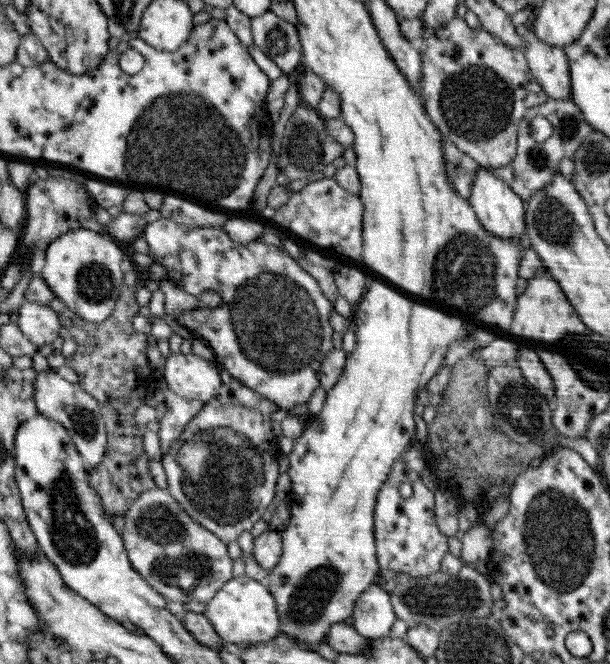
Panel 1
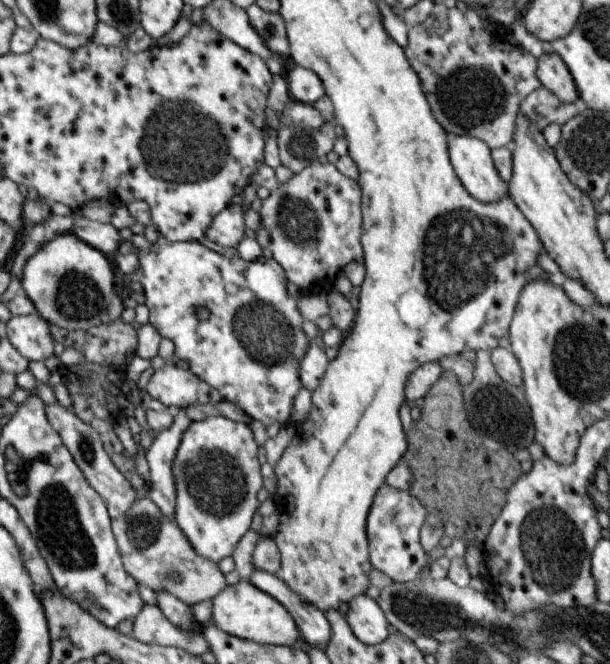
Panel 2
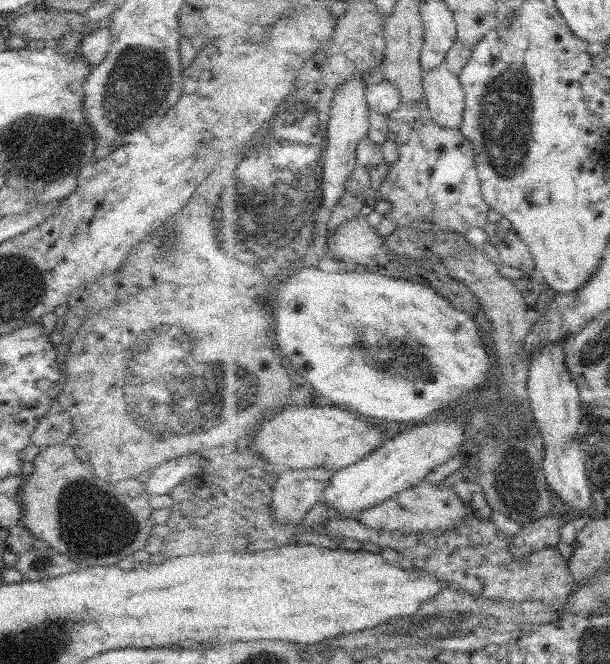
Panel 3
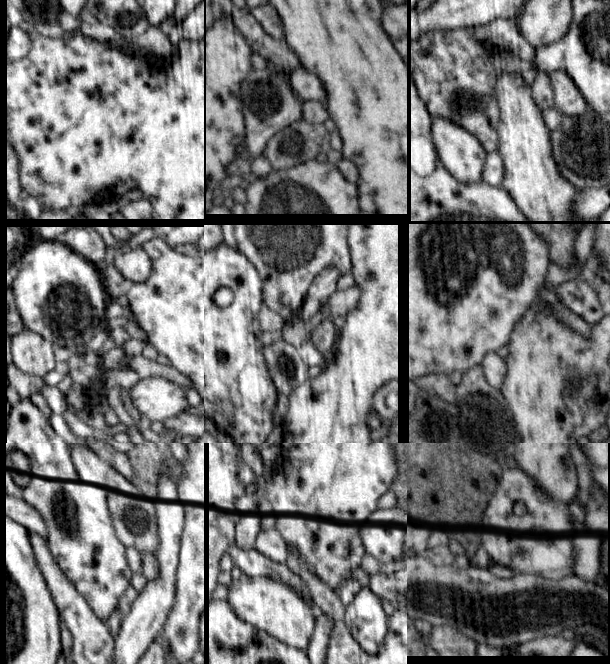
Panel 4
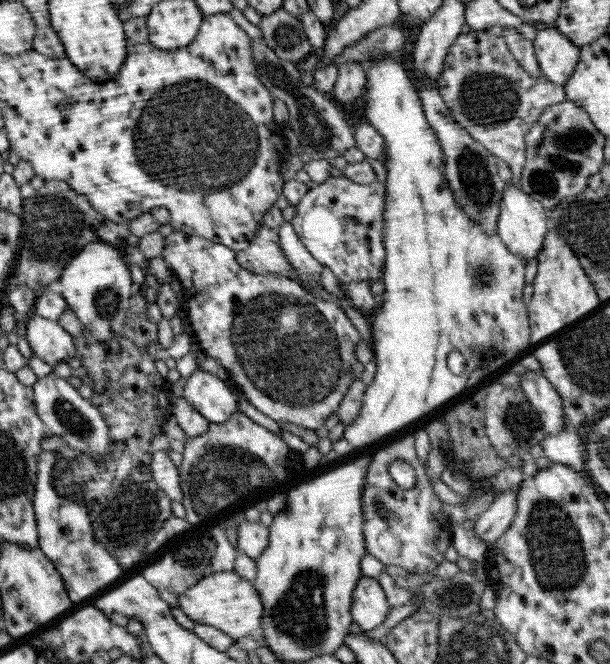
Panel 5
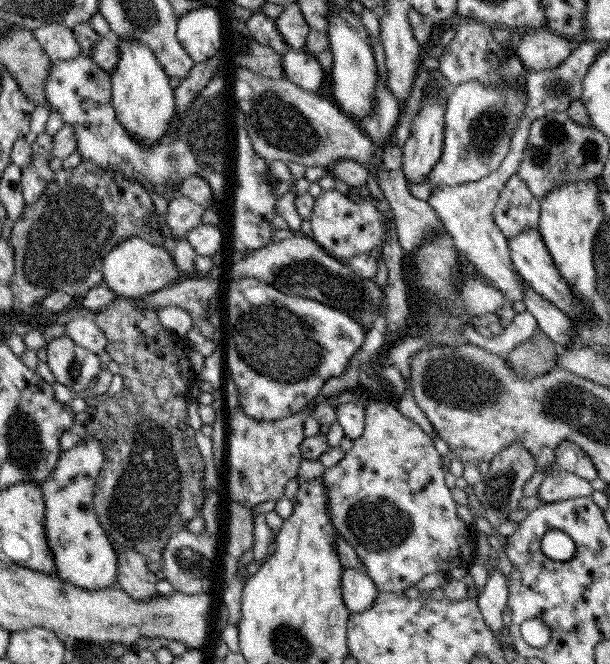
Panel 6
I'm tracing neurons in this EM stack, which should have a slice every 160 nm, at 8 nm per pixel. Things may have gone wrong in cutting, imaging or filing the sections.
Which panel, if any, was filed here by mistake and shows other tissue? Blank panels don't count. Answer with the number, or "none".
3

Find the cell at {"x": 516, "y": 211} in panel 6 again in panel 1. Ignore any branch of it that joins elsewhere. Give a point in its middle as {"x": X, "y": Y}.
{"x": 476, "y": 91}

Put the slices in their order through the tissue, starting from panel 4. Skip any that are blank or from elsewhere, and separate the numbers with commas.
4, 2, 1, 5, 6

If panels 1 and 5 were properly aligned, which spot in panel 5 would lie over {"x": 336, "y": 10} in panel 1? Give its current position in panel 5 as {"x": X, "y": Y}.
{"x": 340, "y": 6}

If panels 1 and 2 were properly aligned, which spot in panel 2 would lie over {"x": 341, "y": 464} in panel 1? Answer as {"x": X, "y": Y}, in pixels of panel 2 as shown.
{"x": 339, "y": 471}

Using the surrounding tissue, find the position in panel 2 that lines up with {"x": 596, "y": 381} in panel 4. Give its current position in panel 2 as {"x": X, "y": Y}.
{"x": 595, "y": 365}

